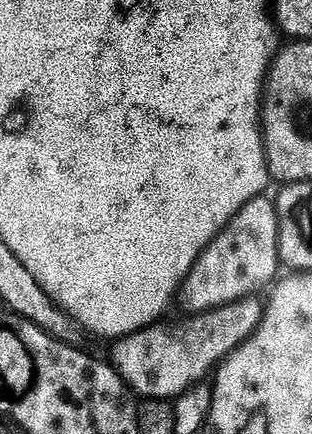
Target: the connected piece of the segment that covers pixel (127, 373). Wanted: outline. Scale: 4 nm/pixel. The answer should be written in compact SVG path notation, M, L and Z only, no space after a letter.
M245 297L210 312L193 314L174 325L155 323L140 332L119 338L113 345L111 364L123 381L141 398L175 400L195 386L210 369L215 368L258 329L263 302Z

